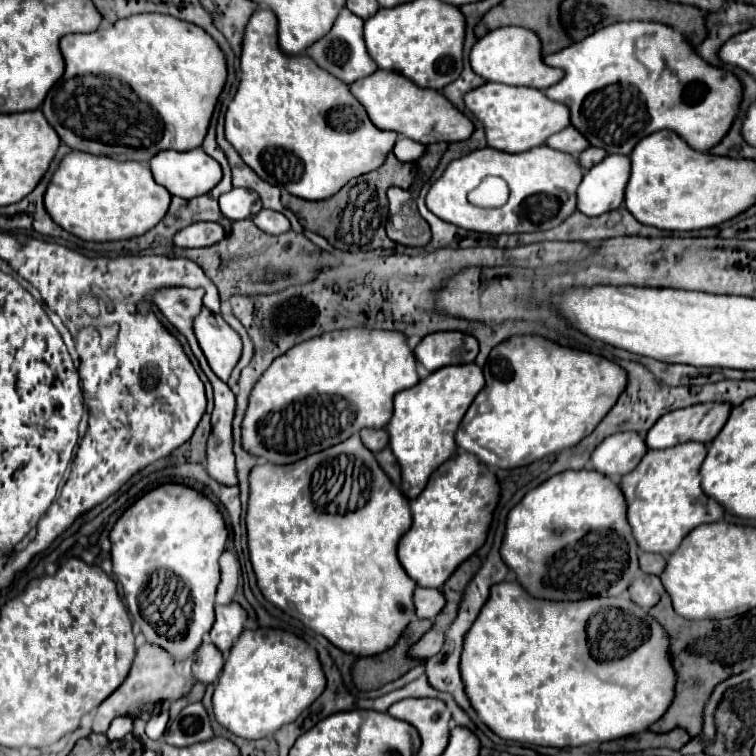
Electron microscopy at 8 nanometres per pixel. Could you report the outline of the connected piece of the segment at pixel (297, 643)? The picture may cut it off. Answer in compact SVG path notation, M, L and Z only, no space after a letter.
M257 629L243 631L225 661L223 673L213 693L213 713L219 725L243 739L263 739L269 733L279 731L283 725L293 723L325 689L325 675L317 659L317 651L289 631L281 629Z

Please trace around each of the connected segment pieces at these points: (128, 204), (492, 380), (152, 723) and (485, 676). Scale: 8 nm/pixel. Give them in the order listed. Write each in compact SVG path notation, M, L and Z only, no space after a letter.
M83 151L67 153L53 173L45 207L65 231L85 241L119 241L147 233L167 213L171 195L153 181L151 171L137 161L95 157Z
M531 335L511 337L509 341L499 343L491 351L483 373L485 387L479 391L463 421L459 423L455 443L459 449L475 455L483 465L499 469L525 467L547 455L577 445L599 425L603 415L607 415L607 411L617 403L617 397L627 383L627 375L619 365L599 355L559 347L551 341Z
M161 711L157 717L151 717L151 719L147 721L147 725L145 725L147 737L153 739L153 741L157 741L157 739L163 735L163 731L165 731L167 721L169 721L169 711Z
M503 581L491 587L491 595L487 603L483 605L483 611L479 613L479 619L471 625L471 631L467 631L463 641L463 659L459 661L459 671L463 675L463 685L469 697L471 707L477 711L481 721L501 739L511 739L519 743L531 743L531 745L543 745L543 747L579 747L593 741L613 741L619 737L635 735L645 731L651 723L655 723L665 709L671 705L673 689L675 689L675 671L671 667L669 651L667 651L667 633L663 627L647 615L645 609L637 607L627 597L615 597L615 599L585 599L575 603L555 603L555 601L543 601L533 599L525 593L525 589L517 581Z

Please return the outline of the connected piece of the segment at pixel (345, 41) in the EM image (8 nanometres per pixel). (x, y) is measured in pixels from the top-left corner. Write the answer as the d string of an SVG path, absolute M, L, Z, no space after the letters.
M347 7L341 9L339 17L335 19L331 31L321 37L319 41L315 41L307 51L305 51L319 67L323 67L325 71L329 71L333 77L341 79L343 83L351 85L357 79L363 79L371 73L377 71L375 61L369 57L367 49L365 49L365 41L363 41L363 19L359 19L357 15L353 15L351 11L347 11Z

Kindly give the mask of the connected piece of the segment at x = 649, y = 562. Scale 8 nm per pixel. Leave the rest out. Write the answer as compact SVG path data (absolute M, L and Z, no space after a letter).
M639 553L639 569L643 573L661 575L661 571L665 569L665 557L653 553Z

